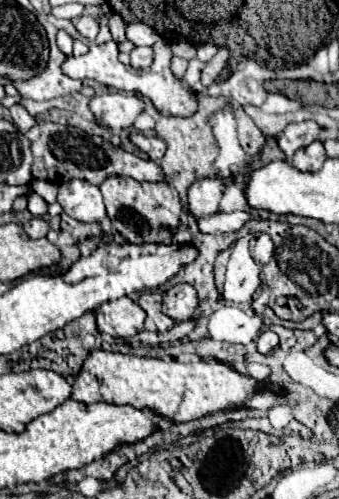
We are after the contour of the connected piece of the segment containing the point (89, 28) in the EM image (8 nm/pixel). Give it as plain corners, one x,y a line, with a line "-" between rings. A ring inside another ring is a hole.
79,17
77,21
75,21
75,27
77,27
77,31
85,37
85,39
89,39
89,41
95,41
95,37
97,37
97,33
99,33
99,23
97,23
97,19
95,17

